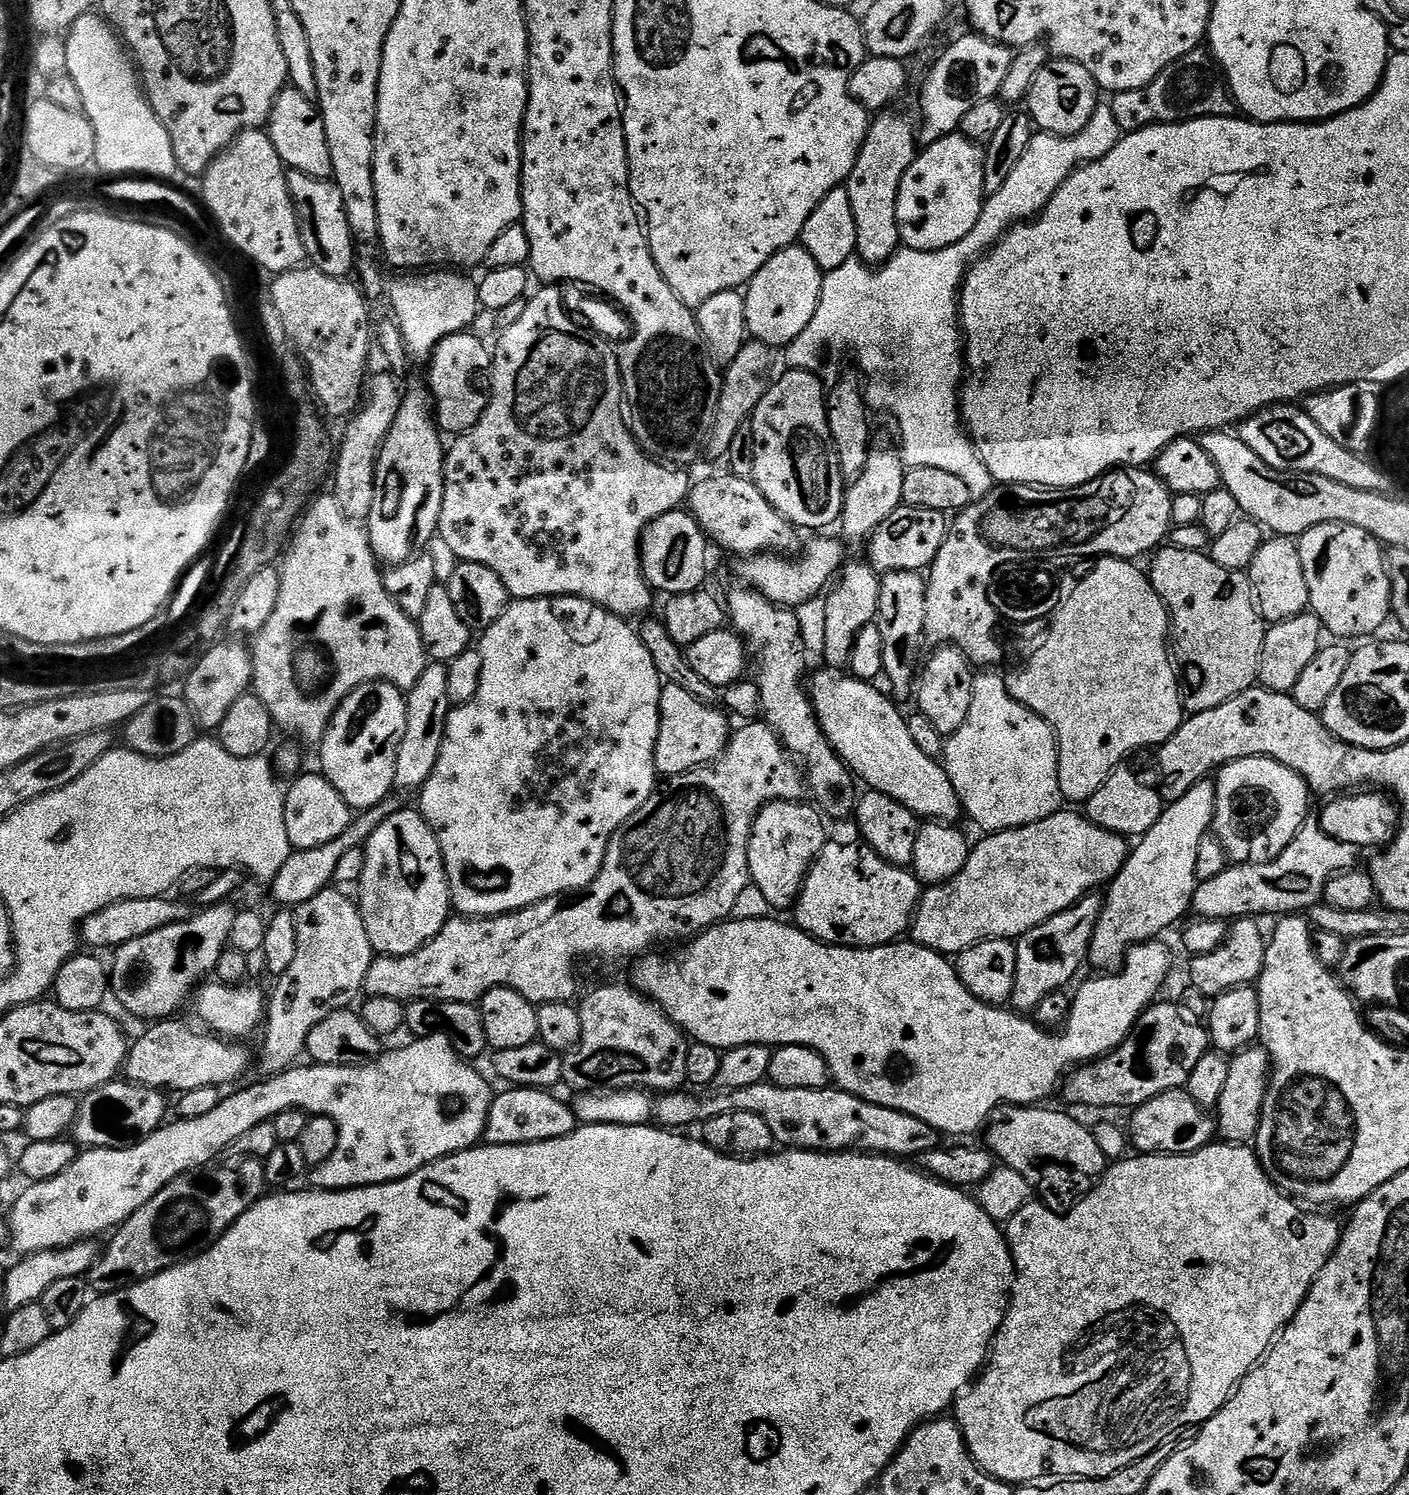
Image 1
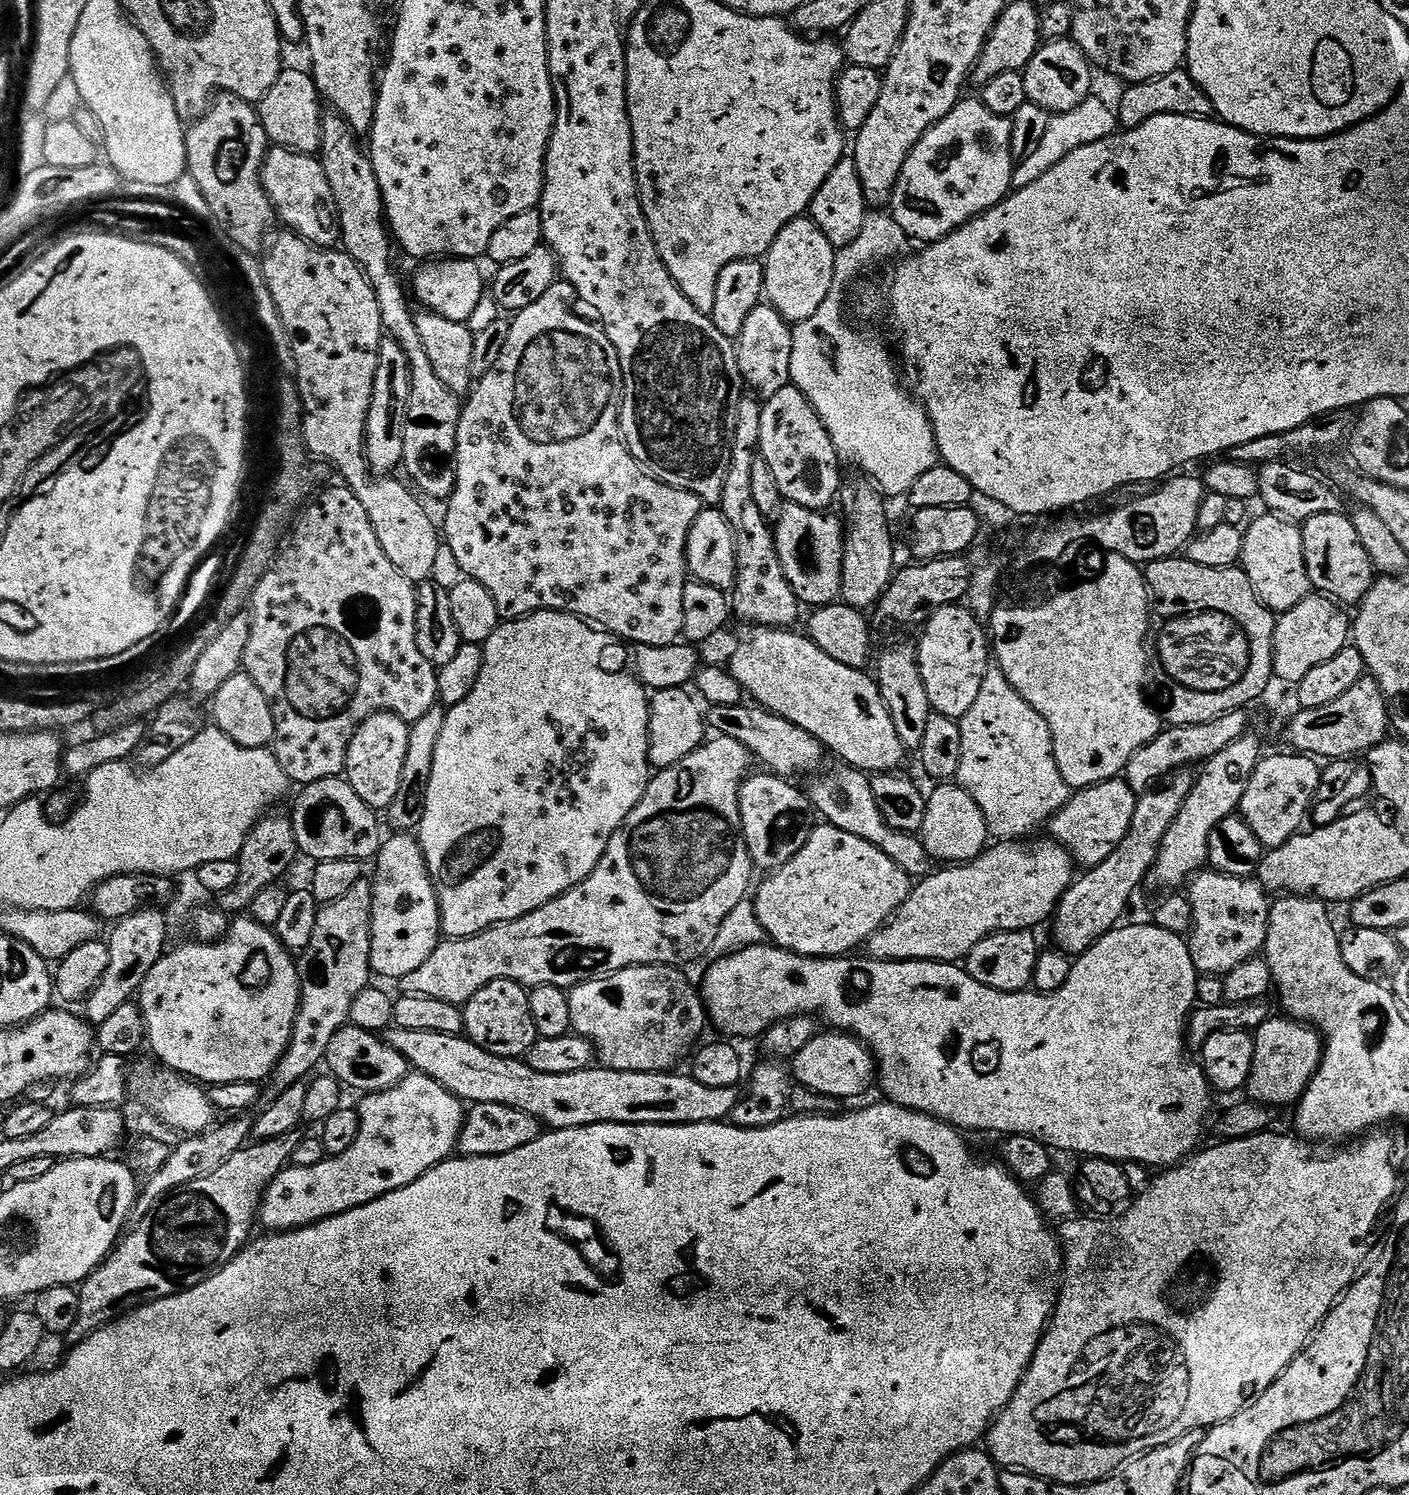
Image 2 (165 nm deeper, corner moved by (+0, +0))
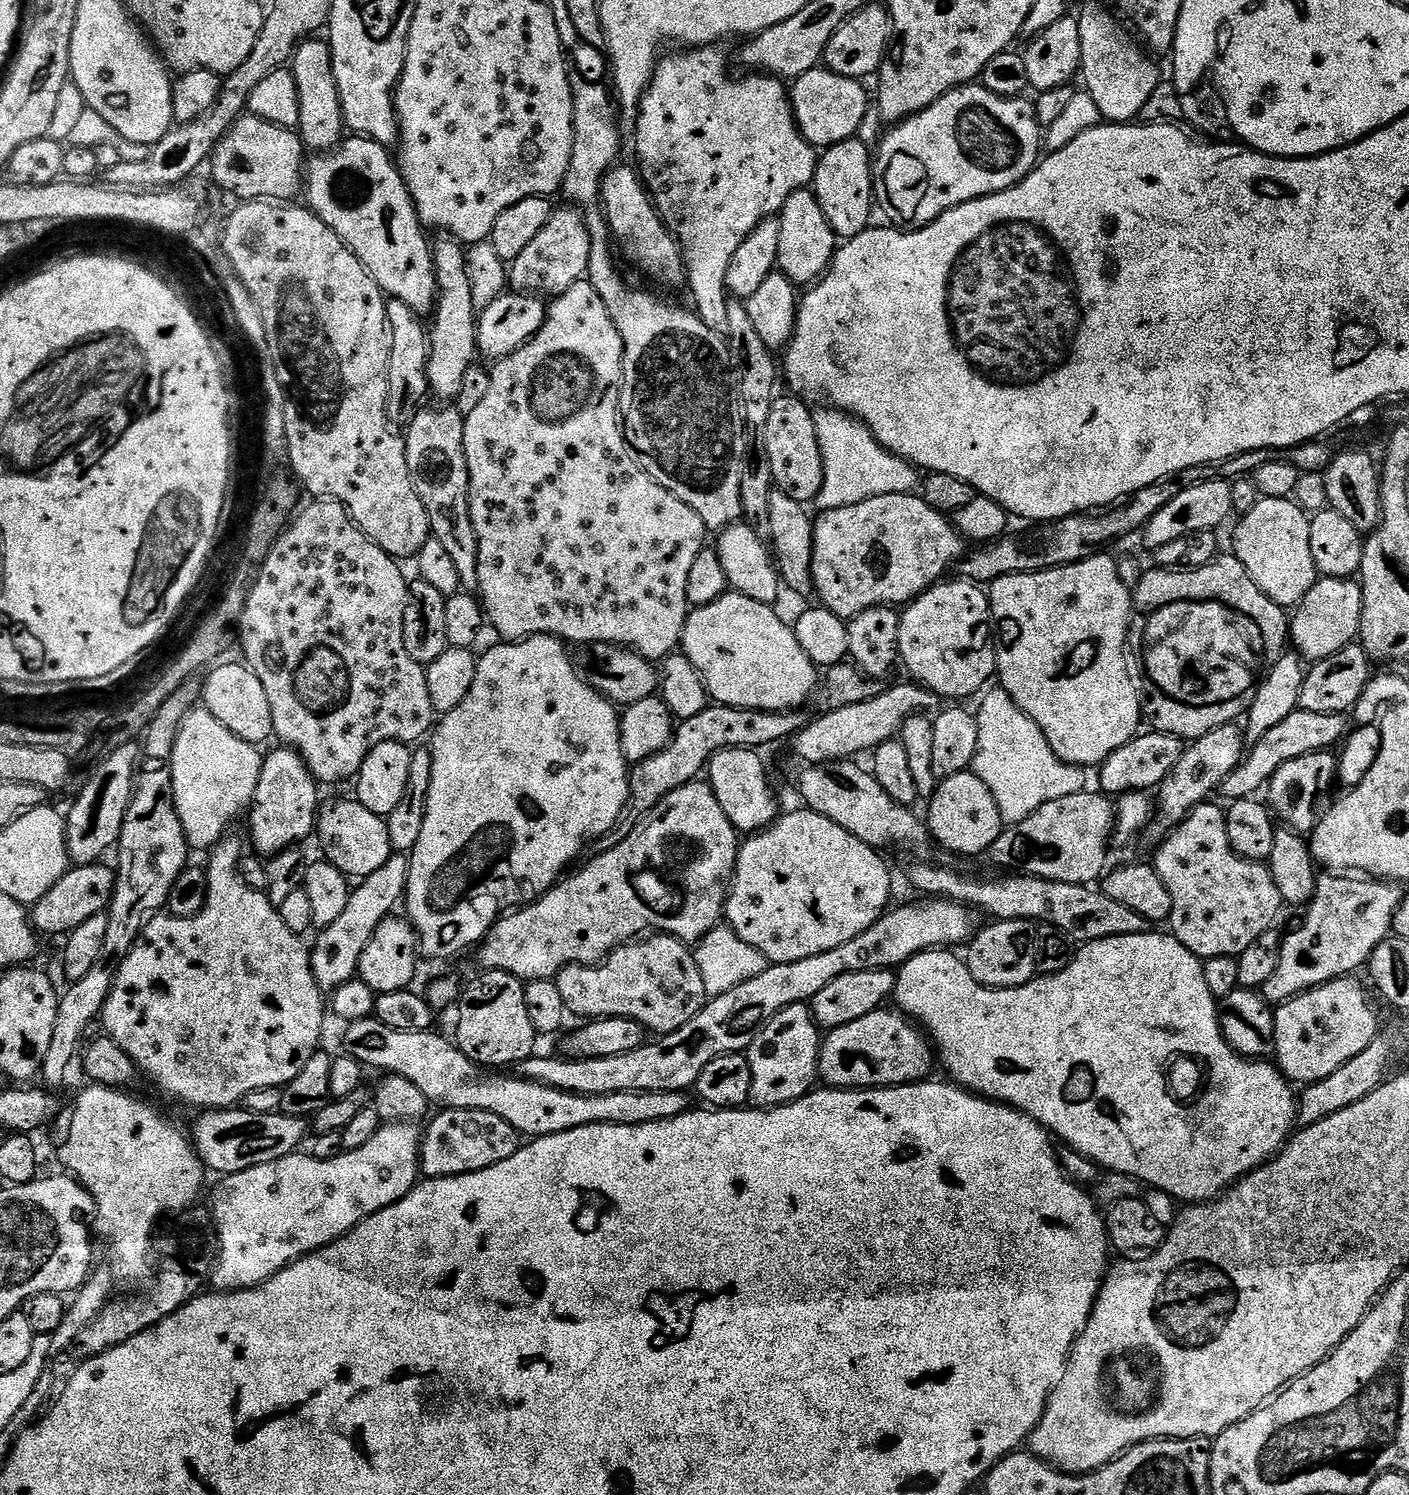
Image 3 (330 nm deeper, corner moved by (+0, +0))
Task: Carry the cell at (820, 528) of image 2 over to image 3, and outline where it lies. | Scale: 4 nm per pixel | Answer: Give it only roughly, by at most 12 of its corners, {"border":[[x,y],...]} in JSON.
{"border":[[912,492],[820,512],[815,595],[911,604],[966,552]]}

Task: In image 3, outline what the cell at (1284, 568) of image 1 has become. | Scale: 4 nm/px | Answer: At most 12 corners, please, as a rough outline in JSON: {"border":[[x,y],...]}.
{"border":[[1292,498],[1239,517],[1231,551],[1292,610],[1318,579],[1312,522]]}

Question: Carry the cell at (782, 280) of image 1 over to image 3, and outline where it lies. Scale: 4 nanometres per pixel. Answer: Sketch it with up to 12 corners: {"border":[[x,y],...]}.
{"border":[[816,193],[790,194],[778,219],[779,271],[811,286],[838,238]]}

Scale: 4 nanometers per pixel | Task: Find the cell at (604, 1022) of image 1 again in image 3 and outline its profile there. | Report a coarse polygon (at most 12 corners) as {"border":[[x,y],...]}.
{"border":[[648,934],[554,978],[573,1017],[652,1034],[708,1003],[695,951]]}

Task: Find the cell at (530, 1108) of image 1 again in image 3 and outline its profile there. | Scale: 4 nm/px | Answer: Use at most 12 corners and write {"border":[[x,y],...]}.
{"border":[[446,1108],[420,1141],[425,1177],[498,1166],[522,1146],[506,1118]]}

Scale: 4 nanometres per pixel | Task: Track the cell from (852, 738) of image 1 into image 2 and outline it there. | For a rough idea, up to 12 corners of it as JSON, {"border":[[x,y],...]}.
{"border":[[756,626],[730,671],[847,767],[906,750],[867,671]]}

